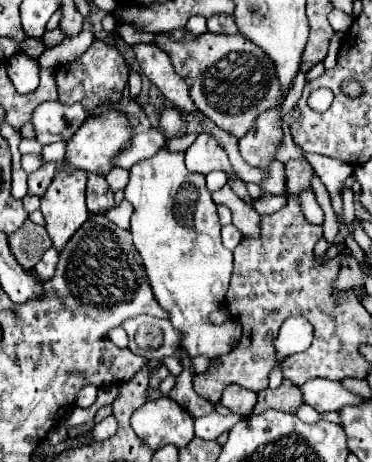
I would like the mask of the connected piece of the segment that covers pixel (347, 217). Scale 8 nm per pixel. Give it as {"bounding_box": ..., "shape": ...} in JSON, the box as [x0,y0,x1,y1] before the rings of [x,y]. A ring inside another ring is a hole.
{"bounding_box":[342,188,355,224],"shape":[[[346,188],[346,190],[342,192],[342,196],[344,196],[342,222],[350,224],[350,222],[355,219],[354,202],[352,202],[352,190],[350,190],[350,188]]]}

